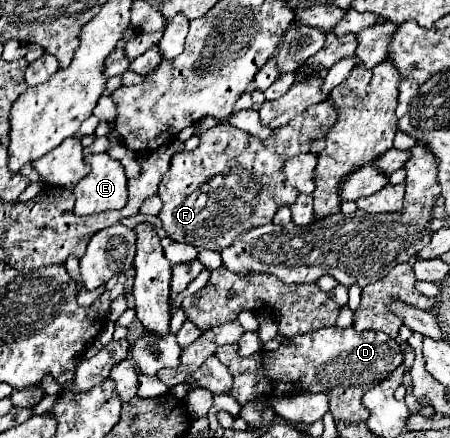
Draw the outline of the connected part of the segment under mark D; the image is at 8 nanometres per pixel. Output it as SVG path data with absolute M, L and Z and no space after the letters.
M329 326L329 328L321 328L317 332L311 332L311 334L289 338L287 344L281 344L273 352L259 350L251 356L241 356L239 344L227 344L227 346L219 346L215 350L215 356L231 372L233 388L229 390L229 394L235 396L241 406L245 406L247 402L251 402L259 396L271 398L277 394L283 396L283 394L299 394L299 392L311 392L311 394L323 392L329 396L329 412L333 414L335 420L343 420L343 422L365 422L369 418L369 414L361 402L363 394L369 388L383 382L383 378L387 378L403 362L403 354L401 354L399 344L395 340L391 340L387 334L383 334L383 332L357 332L353 328L337 328L337 326Z

